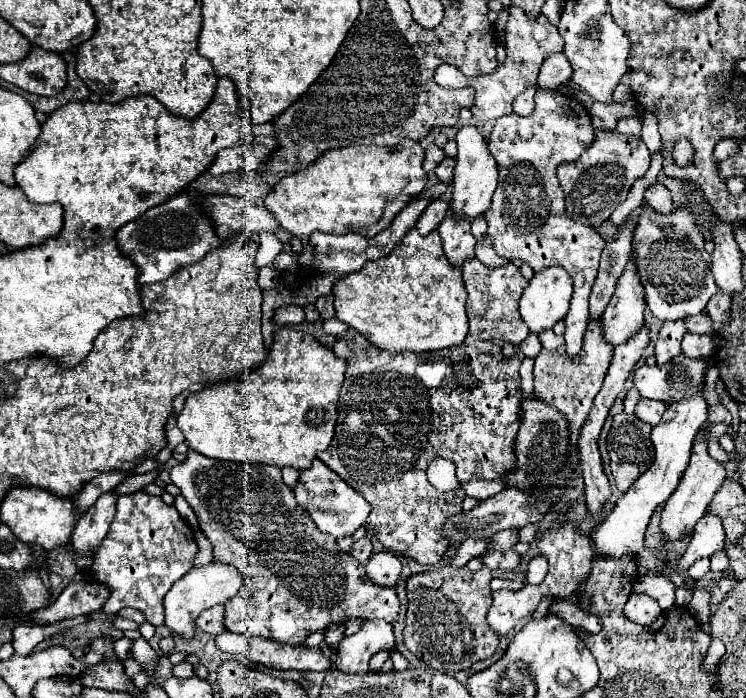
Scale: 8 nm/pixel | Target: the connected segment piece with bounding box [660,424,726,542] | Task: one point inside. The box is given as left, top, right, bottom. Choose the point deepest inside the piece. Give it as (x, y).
(704, 476)

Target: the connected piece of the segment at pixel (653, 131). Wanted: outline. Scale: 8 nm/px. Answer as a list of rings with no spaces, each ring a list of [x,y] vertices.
[[[652,114],[642,118],[642,140],[652,154],[660,152],[662,142],[660,142],[660,134],[658,134],[658,120]]]

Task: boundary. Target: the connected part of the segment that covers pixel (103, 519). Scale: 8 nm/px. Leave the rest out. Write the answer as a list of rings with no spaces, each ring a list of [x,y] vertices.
[[[106,492],[96,500],[96,504],[88,510],[84,518],[80,518],[80,524],[72,530],[72,548],[76,550],[78,556],[82,558],[92,558],[104,536],[108,534],[110,522],[114,518],[114,508],[116,508],[118,494]]]

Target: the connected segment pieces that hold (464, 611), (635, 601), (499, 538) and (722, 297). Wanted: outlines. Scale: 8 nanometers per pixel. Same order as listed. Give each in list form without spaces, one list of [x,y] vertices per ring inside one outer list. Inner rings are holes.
[[[438,566],[432,572],[414,574],[408,578],[408,602],[412,608],[408,608],[406,614],[406,628],[404,628],[404,646],[426,666],[438,670],[438,672],[458,672],[466,670],[476,662],[482,662],[490,658],[500,644],[500,636],[488,628],[486,612],[492,604],[492,590],[488,582],[498,572],[490,568],[482,568],[480,572],[470,572],[468,566],[454,568],[454,566]]]
[[[636,594],[630,596],[626,606],[624,606],[624,616],[640,626],[648,626],[652,624],[652,620],[656,620],[660,616],[660,606],[654,598],[646,596],[646,594]]]
[[[510,528],[510,530],[502,530],[498,534],[494,534],[490,538],[490,544],[486,546],[486,552],[494,552],[494,550],[512,550],[518,544],[518,530]]]
[[[716,292],[716,296],[712,296],[712,300],[706,306],[706,312],[712,318],[716,332],[720,328],[724,328],[730,322],[730,296],[728,296],[728,292]]]

